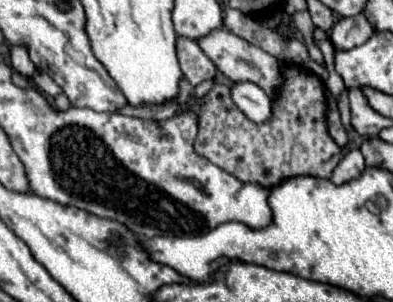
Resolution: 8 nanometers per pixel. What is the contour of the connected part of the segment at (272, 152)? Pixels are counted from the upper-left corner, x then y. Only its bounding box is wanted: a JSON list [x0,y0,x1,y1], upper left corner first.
[194,64,342,188]

